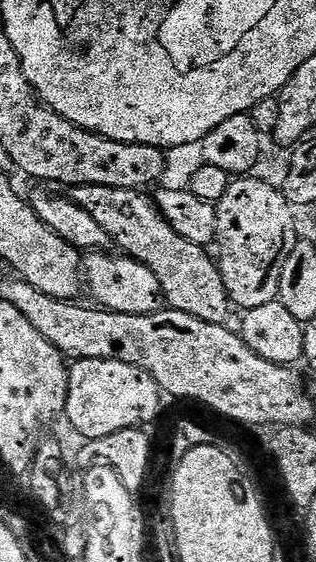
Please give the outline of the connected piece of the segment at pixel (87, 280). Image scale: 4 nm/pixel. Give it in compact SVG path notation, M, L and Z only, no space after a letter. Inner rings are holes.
M90 250L82 257L84 284L99 308L120 314L156 314L167 307L160 278L139 260L114 250ZM115 252L115 253L114 253ZM118 255L118 256L117 256Z

